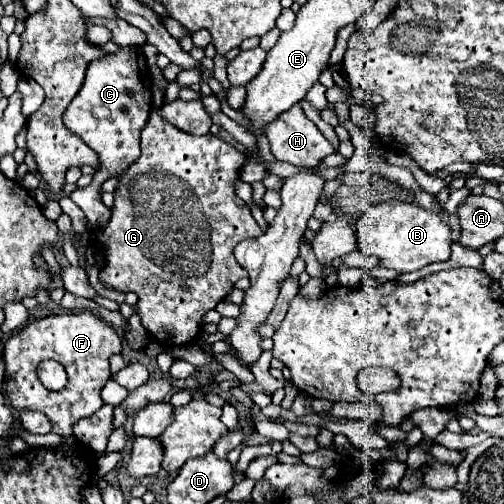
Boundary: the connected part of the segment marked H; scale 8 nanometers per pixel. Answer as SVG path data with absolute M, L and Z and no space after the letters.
M301 106L289 108L273 124L269 124L269 128L267 128L267 140L271 144L271 152L273 152L275 160L289 162L289 164L299 166L299 168L317 168L317 166L321 166L321 162L323 162L325 156L329 156L329 154L335 152L335 146L303 114Z

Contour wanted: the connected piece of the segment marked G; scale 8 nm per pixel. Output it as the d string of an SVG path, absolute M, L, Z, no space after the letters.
M157 110L151 112L143 132L141 132L141 158L129 166L129 170L125 170L121 176L119 176L119 186L117 186L117 194L115 194L115 204L113 204L113 216L111 220L107 222L105 228L99 228L99 230L93 230L95 234L95 240L99 242L99 246L103 246L103 252L105 252L105 262L103 262L103 268L99 272L99 280L109 286L109 288L115 288L119 292L135 292L139 296L139 318L141 318L141 324L143 328L155 338L159 340L163 346L183 346L183 344L189 344L193 342L199 334L201 334L201 322L203 322L203 316L213 310L235 286L235 282L239 278L247 278L247 272L245 268L241 268L233 256L233 248L245 240L245 238L257 238L263 234L263 230L259 228L259 224L255 222L255 218L251 216L251 210L249 206L235 194L235 188L233 188L233 182L239 180L239 168L241 164L245 162L247 158L237 152L231 144L225 144L223 140L219 140L217 136L213 134L205 134L205 136L189 136L187 132L181 132L177 128L173 128L169 122L161 120L161 116L157 114Z

